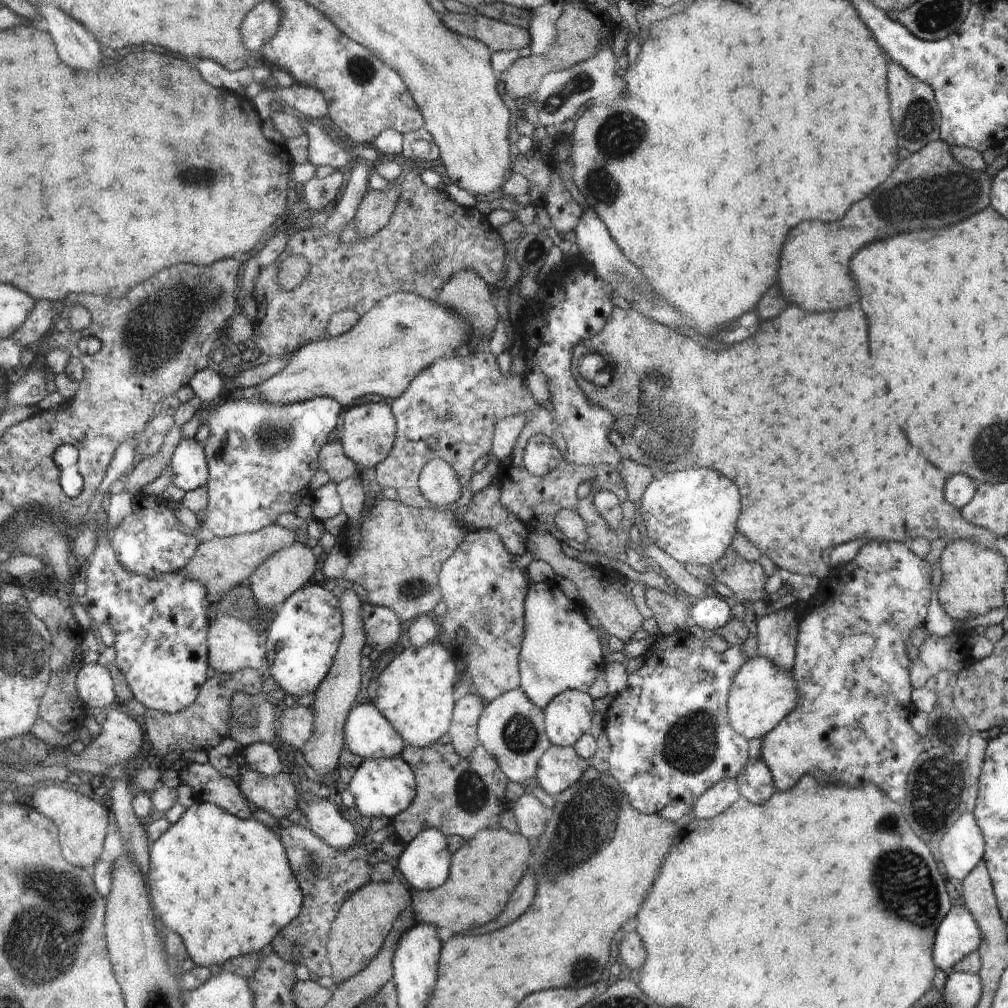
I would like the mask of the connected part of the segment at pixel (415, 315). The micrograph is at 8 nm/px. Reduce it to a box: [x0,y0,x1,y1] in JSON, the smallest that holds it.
[252,291,473,408]

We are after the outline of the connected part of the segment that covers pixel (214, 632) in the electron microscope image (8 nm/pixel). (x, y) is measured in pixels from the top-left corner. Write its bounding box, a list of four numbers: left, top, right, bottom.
[209,603,285,703]

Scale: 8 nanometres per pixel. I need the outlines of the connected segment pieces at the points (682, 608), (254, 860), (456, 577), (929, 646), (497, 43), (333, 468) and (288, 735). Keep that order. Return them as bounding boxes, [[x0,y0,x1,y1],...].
[[645,585,690,635],[149,802,303,966],[439,529,526,703],[911,628,977,688],[441,11,530,52],[320,441,358,483],[277,704,315,750]]

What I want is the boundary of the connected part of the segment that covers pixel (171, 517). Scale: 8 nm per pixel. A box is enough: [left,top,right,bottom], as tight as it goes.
[100,494,203,579]

